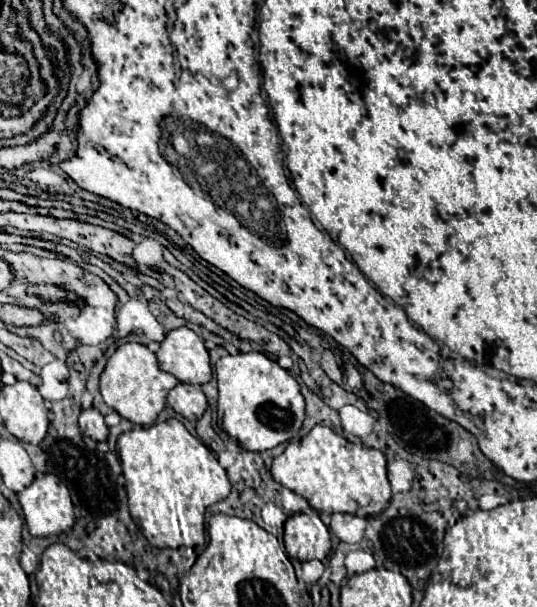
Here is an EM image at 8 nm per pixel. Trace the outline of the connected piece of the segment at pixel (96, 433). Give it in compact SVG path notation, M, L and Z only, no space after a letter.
M86 409L80 413L80 431L94 441L106 441L108 439L108 425L104 423L104 417L98 409Z

